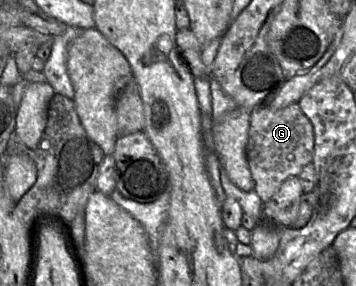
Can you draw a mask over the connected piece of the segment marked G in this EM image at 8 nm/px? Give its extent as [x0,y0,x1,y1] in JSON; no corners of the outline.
[247,103,313,203]

